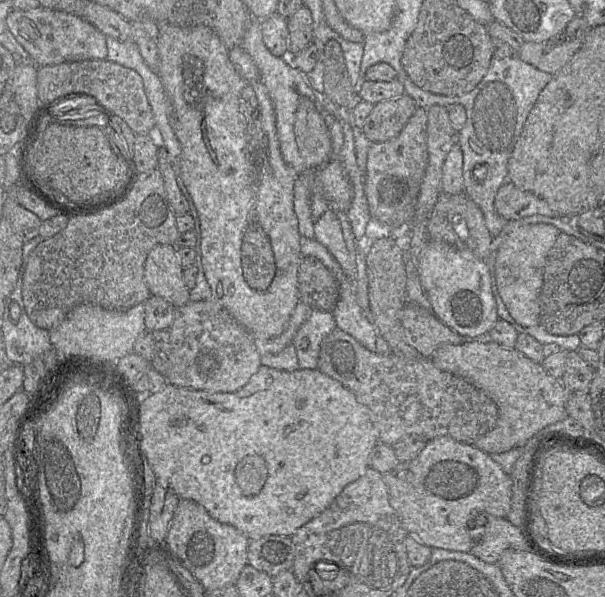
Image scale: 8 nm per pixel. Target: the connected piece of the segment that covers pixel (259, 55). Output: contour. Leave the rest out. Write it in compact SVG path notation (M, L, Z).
M253 18L250 21L240 46L252 58L258 69L261 81L268 90L275 112L276 132L283 160L290 165L298 175L308 170L316 170L308 169L303 158L300 156L294 126L300 99L310 100L318 110L318 100L323 100L326 96L324 93L313 90L308 84L307 74L291 66L289 59L275 57L269 52L263 42L261 20Z

